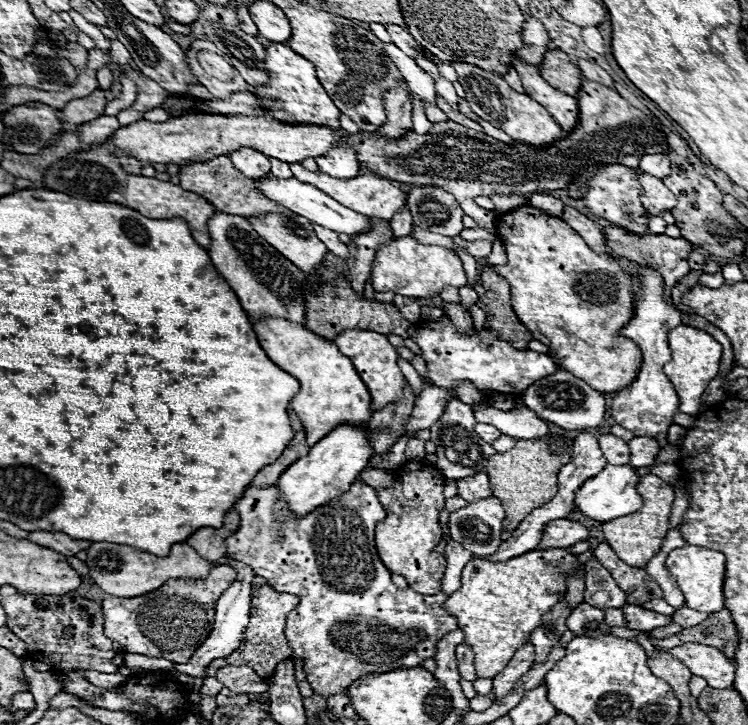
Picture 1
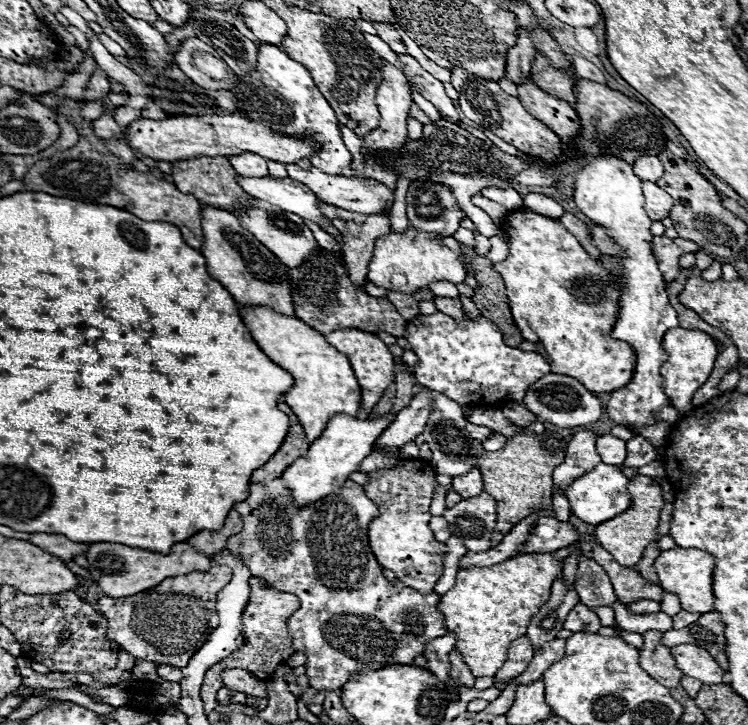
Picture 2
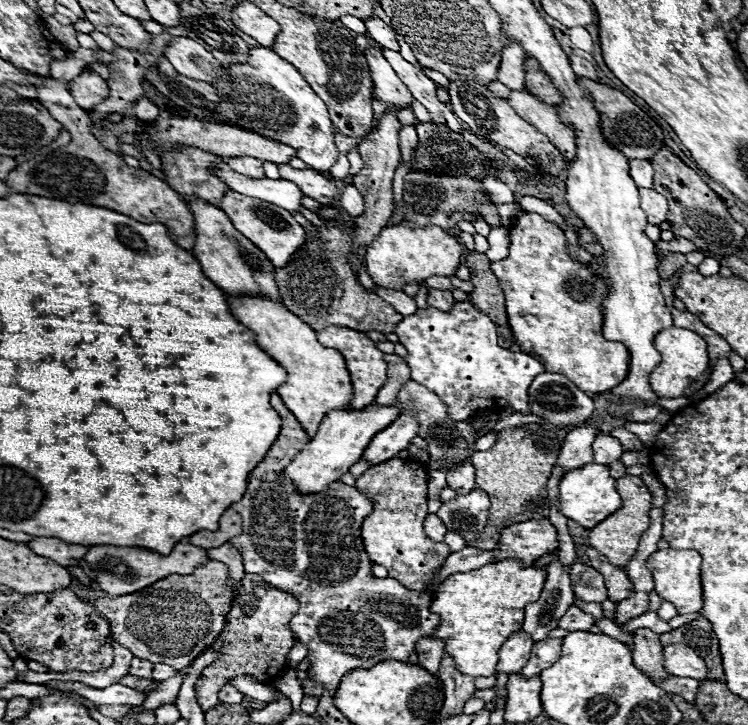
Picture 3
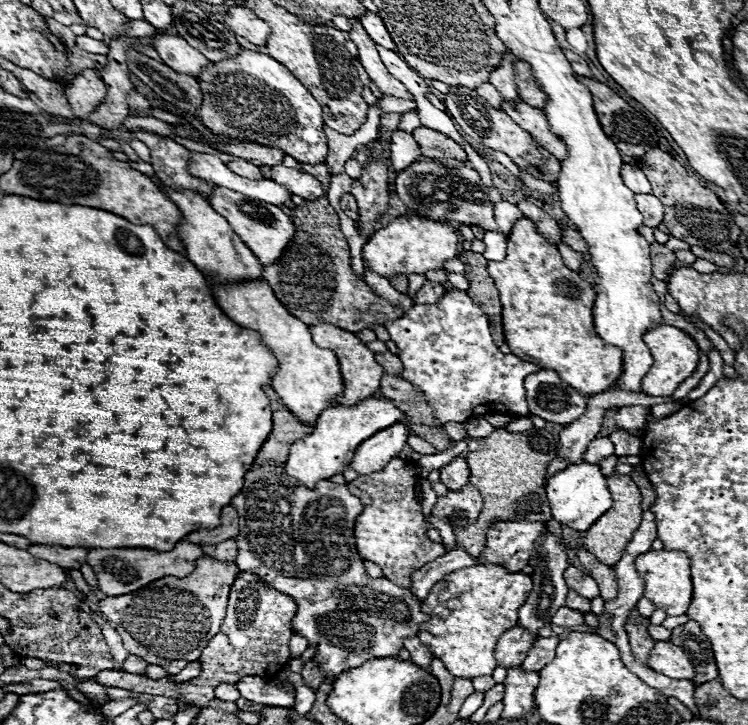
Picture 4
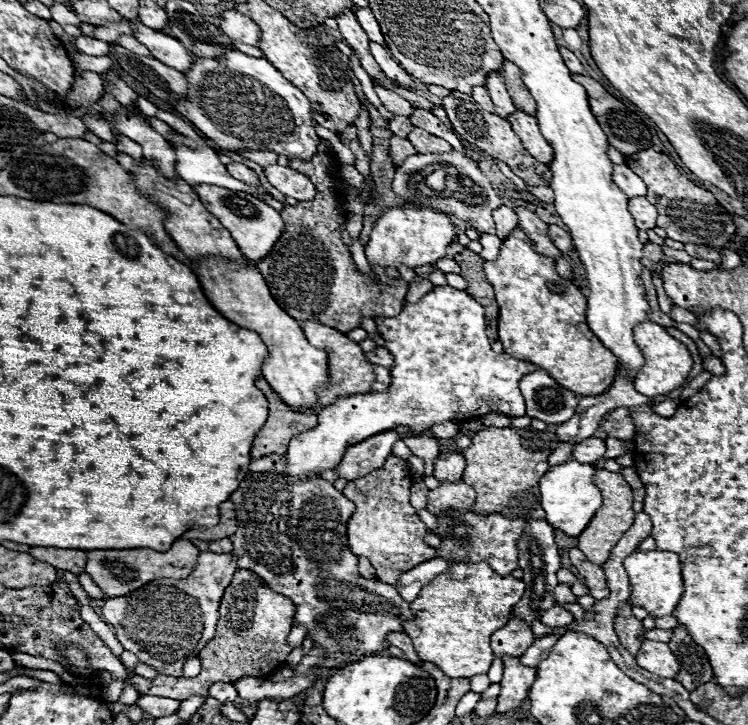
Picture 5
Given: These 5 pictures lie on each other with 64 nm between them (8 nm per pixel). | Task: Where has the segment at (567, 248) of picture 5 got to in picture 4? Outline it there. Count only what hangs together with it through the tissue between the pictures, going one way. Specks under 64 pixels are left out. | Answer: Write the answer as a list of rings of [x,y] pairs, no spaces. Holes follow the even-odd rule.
[[[566,228],[564,232],[562,232],[562,242],[566,242],[566,244],[570,244],[576,252],[588,252],[588,244],[586,244],[586,240],[582,238],[582,234],[576,230],[576,228]]]

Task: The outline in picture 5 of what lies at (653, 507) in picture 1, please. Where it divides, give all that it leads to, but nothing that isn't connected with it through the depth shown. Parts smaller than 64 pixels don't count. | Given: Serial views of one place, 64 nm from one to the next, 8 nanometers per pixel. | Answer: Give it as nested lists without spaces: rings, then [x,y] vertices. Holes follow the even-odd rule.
[[[598,470],[596,472],[596,484],[600,484],[600,488],[604,492],[604,508],[600,508],[600,512],[596,512],[596,516],[592,518],[588,528],[578,536],[578,548],[590,560],[594,560],[596,564],[602,566],[606,560],[610,560],[610,552],[618,544],[618,540],[624,536],[624,532],[634,524],[636,512],[632,510],[632,504],[634,504],[632,488],[622,478],[622,474],[608,472],[608,470]]]

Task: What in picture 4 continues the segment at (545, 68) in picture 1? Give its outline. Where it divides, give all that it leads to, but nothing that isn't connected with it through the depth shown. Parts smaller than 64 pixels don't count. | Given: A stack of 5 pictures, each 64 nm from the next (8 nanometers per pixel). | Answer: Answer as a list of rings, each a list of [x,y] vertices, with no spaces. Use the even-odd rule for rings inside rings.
[[[516,62],[516,80],[518,80],[518,96],[536,106],[536,108],[542,108],[544,106],[544,98],[546,98],[546,92],[538,86],[536,78],[532,78],[532,68],[528,66],[528,62]]]

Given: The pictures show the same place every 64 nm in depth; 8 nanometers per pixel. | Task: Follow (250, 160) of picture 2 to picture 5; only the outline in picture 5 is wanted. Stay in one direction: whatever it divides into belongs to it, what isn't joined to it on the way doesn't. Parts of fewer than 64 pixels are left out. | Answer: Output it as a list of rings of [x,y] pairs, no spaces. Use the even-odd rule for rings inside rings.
[[[230,162],[226,168],[228,168],[228,172],[230,172],[234,178],[244,180],[246,184],[260,184],[258,174],[256,174],[252,168],[248,168],[246,164],[242,164],[242,162]]]

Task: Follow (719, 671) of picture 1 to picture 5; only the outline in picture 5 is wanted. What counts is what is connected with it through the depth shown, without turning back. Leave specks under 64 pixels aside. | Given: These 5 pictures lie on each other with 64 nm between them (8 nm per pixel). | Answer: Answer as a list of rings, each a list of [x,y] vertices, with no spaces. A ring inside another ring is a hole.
[[[644,640],[636,660],[644,670],[662,678],[674,678],[682,668],[682,662],[676,658],[666,642]]]

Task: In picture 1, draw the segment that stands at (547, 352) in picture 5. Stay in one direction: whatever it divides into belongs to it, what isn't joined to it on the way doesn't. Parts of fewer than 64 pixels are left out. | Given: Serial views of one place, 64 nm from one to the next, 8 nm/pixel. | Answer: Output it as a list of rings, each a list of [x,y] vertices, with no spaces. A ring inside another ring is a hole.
[[[522,206],[498,216],[496,230],[506,246],[508,262],[504,266],[494,266],[494,270],[510,282],[516,316],[528,326],[534,340],[550,346],[550,356],[556,360],[556,366],[580,376],[600,392],[618,392],[630,386],[642,366],[642,352],[636,342],[620,336],[620,330],[634,318],[632,310],[638,280],[626,272],[612,254],[594,252],[564,220],[548,216],[538,208]]]

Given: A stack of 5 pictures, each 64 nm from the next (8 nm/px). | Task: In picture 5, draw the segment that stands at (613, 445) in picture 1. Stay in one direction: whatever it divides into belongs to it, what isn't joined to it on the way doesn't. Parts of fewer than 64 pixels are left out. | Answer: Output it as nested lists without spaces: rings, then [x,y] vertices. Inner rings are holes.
[[[588,438],[588,440],[580,442],[572,450],[572,456],[578,462],[594,464],[594,462],[598,462],[604,456],[604,452],[606,452],[606,440],[602,440],[602,438]]]

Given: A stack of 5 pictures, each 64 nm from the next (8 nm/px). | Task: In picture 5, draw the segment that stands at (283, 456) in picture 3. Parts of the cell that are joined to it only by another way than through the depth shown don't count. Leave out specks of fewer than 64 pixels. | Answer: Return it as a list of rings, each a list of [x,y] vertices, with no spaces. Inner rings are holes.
[[[264,378],[256,382],[256,386],[266,394],[270,402],[270,412],[268,412],[268,422],[264,430],[254,440],[252,448],[252,460],[258,460],[266,454],[278,454],[284,456],[288,450],[288,442],[306,430],[312,430],[316,426],[316,414],[314,412],[296,412],[288,408],[280,396],[268,386]]]

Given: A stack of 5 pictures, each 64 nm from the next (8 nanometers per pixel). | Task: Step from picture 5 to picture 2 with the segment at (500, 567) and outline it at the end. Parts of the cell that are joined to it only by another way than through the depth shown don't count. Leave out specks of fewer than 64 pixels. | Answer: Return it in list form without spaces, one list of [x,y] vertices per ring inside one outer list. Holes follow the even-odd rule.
[[[556,518],[538,520],[536,528],[524,546],[524,554],[554,552],[578,542],[580,532],[570,522],[558,522]]]

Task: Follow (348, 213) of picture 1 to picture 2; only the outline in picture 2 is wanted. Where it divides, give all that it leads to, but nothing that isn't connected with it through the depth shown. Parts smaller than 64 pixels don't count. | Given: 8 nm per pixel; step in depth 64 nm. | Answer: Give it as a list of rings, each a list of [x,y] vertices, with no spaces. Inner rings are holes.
[[[240,178],[240,186],[248,194],[284,208],[286,212],[296,212],[298,216],[316,224],[332,224],[332,220],[320,210],[322,200],[308,186],[292,178]]]

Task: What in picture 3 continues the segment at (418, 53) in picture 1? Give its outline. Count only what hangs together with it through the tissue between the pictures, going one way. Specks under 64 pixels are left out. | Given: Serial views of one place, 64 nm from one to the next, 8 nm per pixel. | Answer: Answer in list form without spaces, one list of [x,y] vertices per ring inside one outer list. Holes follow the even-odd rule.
[[[368,18],[368,20],[366,20],[366,26],[368,26],[368,34],[370,34],[378,44],[382,44],[382,46],[388,48],[388,50],[400,52],[396,34],[388,28],[388,24],[384,24],[380,18]]]

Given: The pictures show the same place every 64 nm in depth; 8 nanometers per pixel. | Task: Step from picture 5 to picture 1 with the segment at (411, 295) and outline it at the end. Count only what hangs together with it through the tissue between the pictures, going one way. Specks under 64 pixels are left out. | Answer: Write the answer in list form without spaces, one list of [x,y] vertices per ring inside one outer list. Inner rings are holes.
[[[446,302],[444,312],[446,312],[446,316],[450,316],[450,320],[454,322],[454,326],[456,326],[458,332],[472,332],[472,330],[474,330],[472,318],[470,318],[470,314],[464,310],[462,304],[450,304],[450,302]]]

